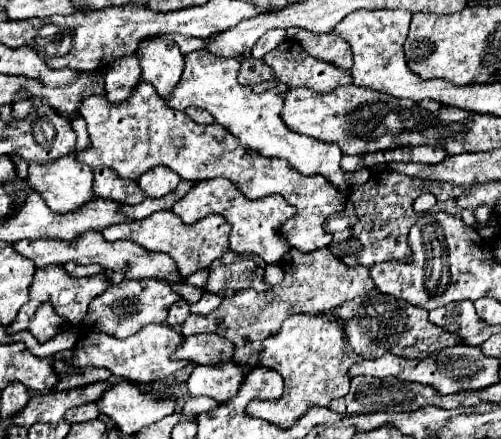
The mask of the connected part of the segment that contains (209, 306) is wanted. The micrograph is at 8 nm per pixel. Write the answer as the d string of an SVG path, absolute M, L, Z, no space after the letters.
M204 291L200 303L190 305L190 311L192 311L192 313L210 313L210 311L214 311L214 309L220 305L220 301L222 301L222 295L218 295L218 293L210 293L210 291Z

